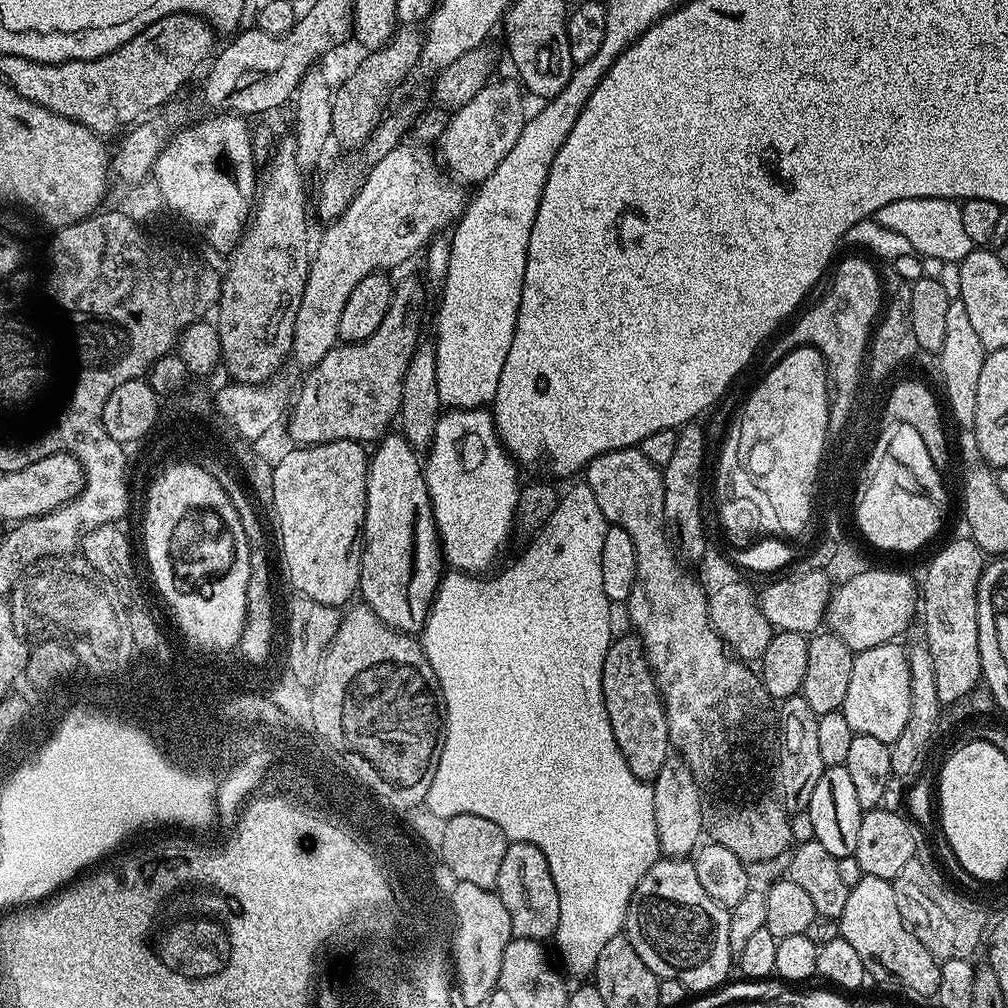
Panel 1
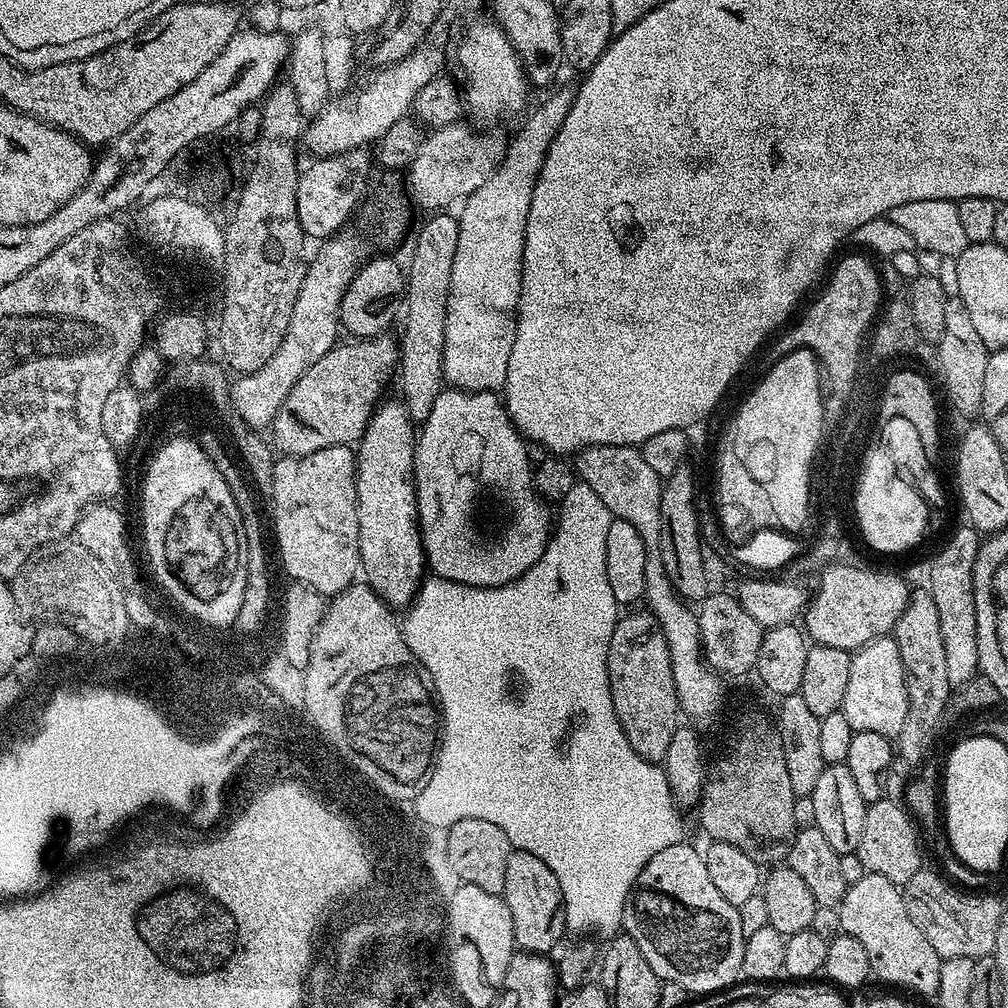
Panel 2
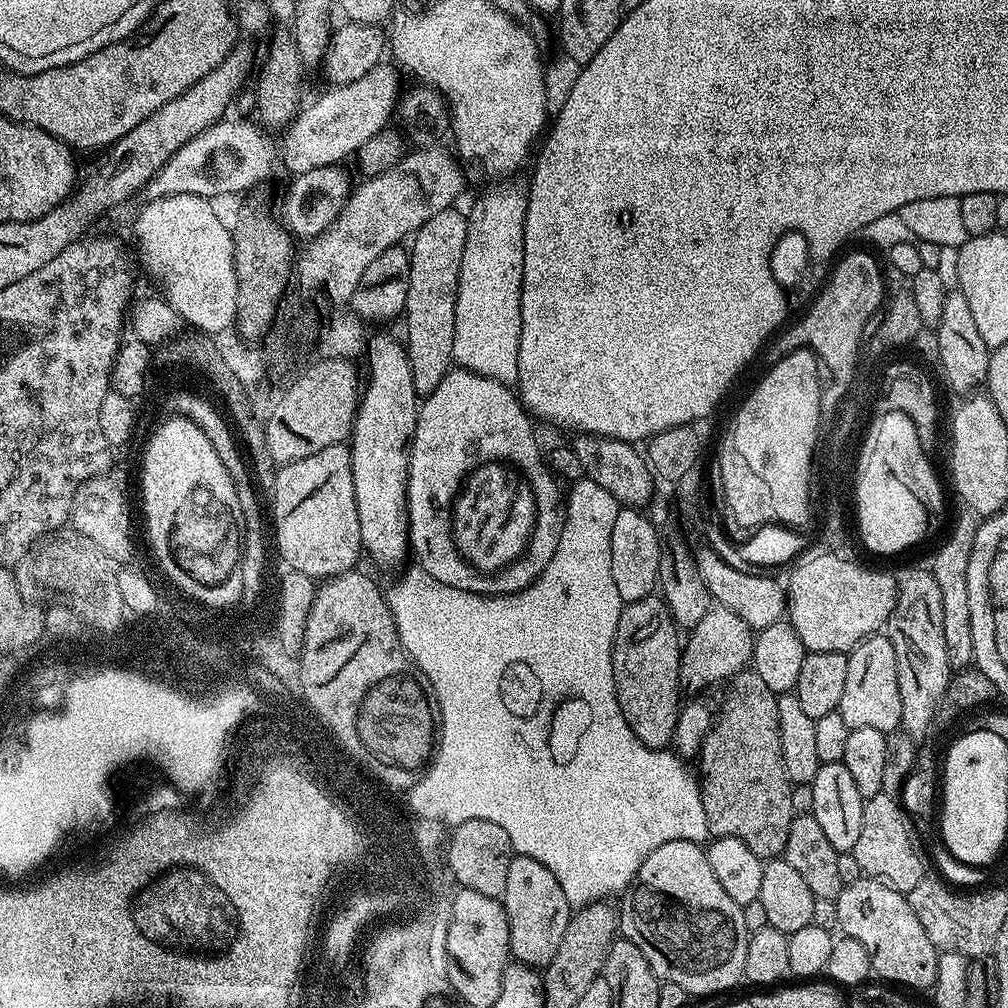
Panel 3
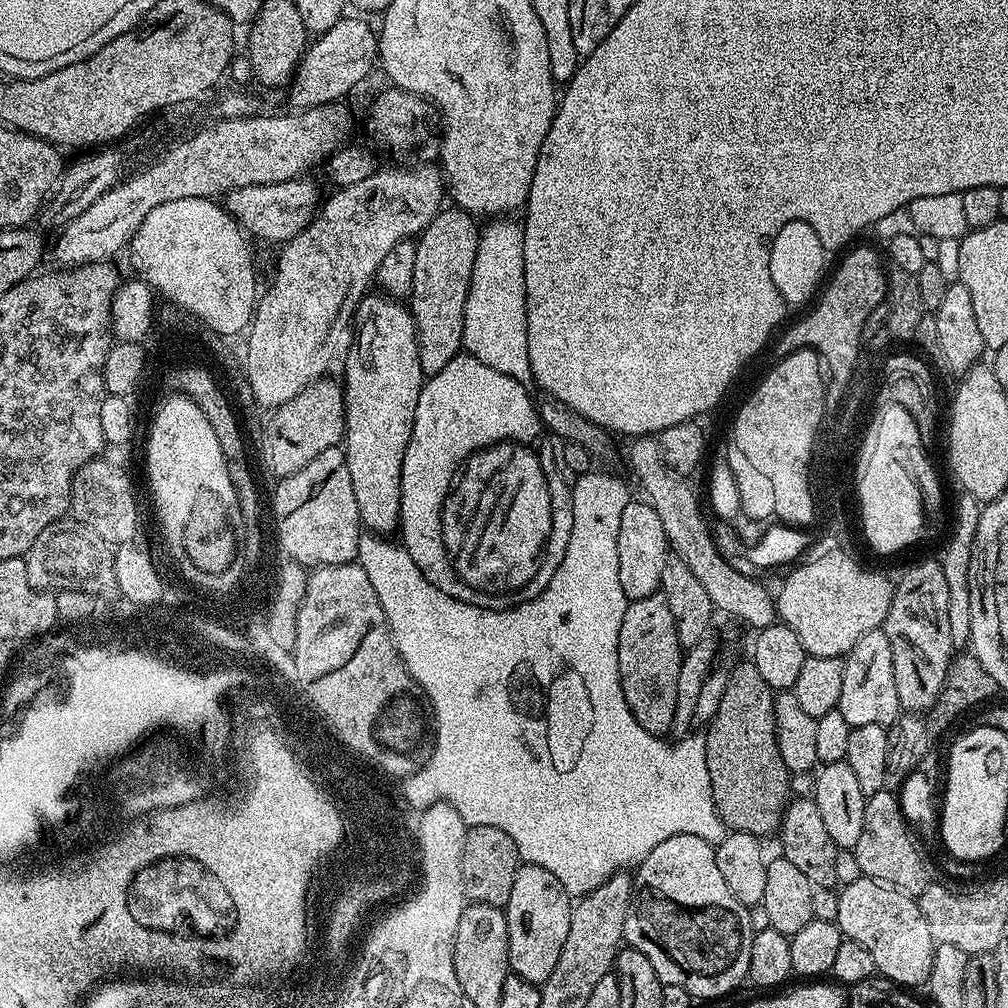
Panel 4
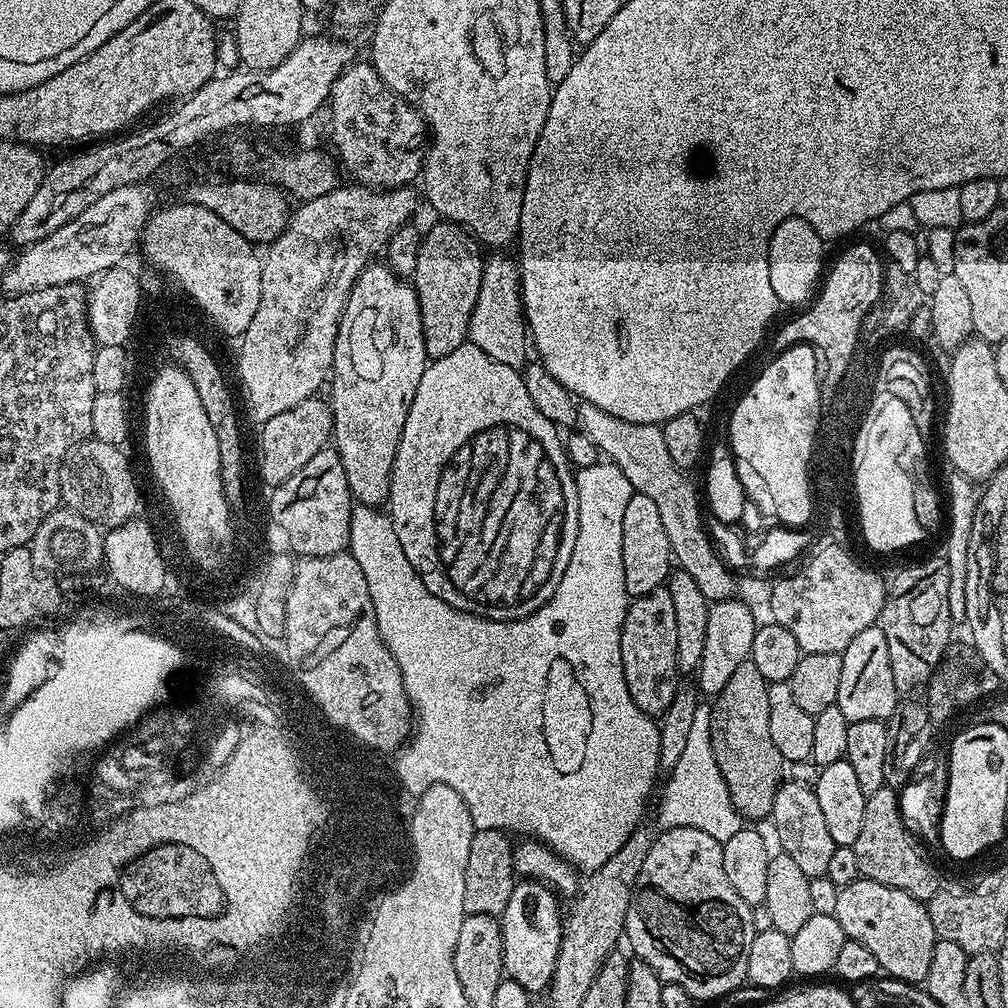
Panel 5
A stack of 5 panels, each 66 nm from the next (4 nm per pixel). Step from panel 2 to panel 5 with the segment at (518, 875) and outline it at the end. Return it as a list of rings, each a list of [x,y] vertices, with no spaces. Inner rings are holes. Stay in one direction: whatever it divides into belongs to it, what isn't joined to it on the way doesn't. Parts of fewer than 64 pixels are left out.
[[[521,879],[506,902],[506,910],[498,919],[502,930],[502,962],[507,979],[518,982],[528,993],[543,993],[554,974],[558,950],[564,933],[561,901],[557,893],[539,880]]]

